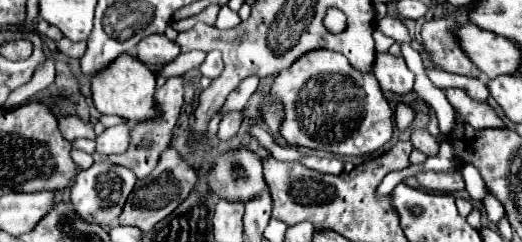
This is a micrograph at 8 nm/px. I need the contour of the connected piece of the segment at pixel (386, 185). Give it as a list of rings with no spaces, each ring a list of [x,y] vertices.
[[[410,165],[401,171],[387,174],[377,188],[377,195],[379,197],[389,195],[399,183],[403,182],[407,177],[415,176],[419,172],[421,172],[419,165]]]

